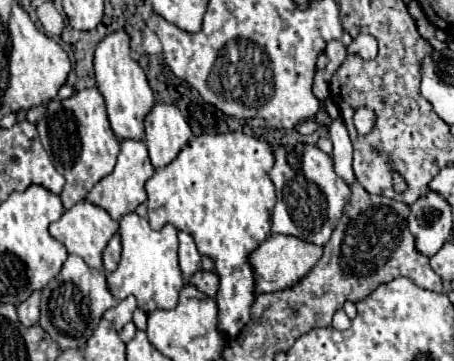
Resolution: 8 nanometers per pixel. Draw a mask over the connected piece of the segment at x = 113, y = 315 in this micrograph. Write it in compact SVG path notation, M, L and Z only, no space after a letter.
M127 297L127 299L119 301L119 305L115 305L115 307L107 309L103 317L105 317L105 319L107 319L107 321L117 329L117 331L121 331L121 329L123 329L123 325L131 321L131 315L133 315L135 307L137 307L135 297Z

